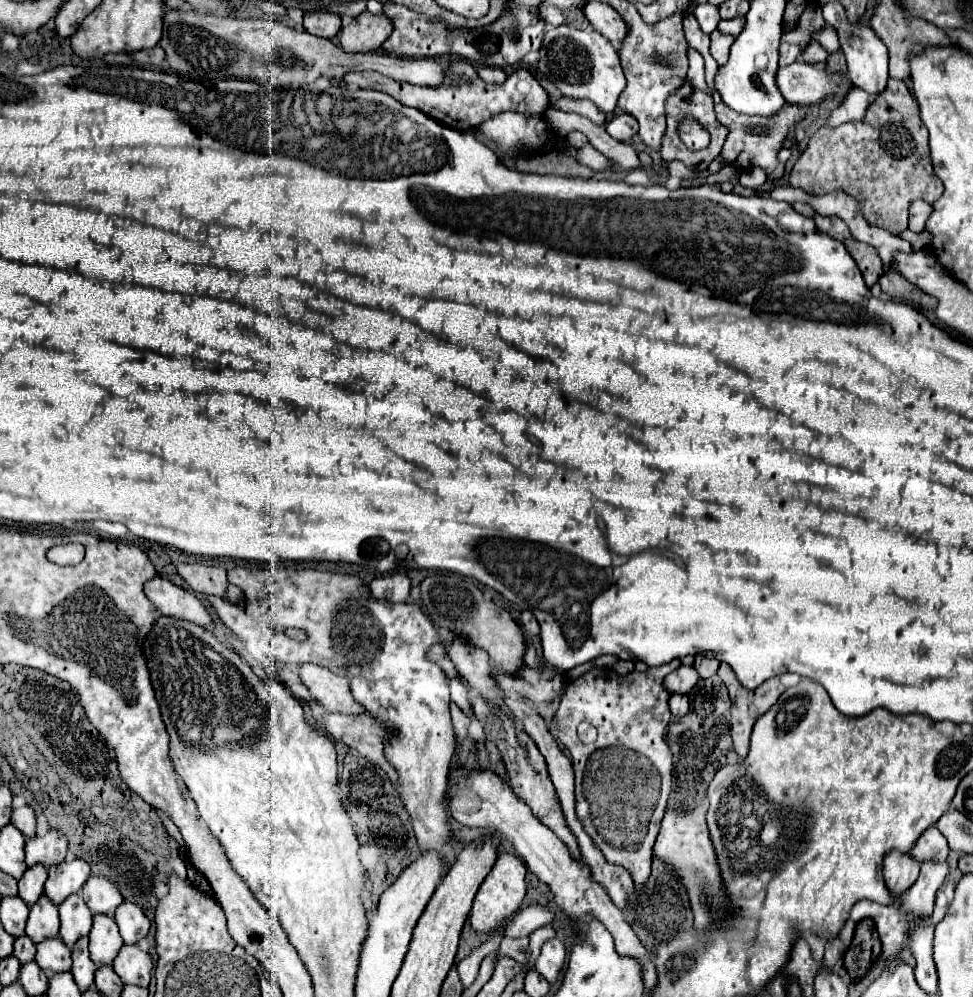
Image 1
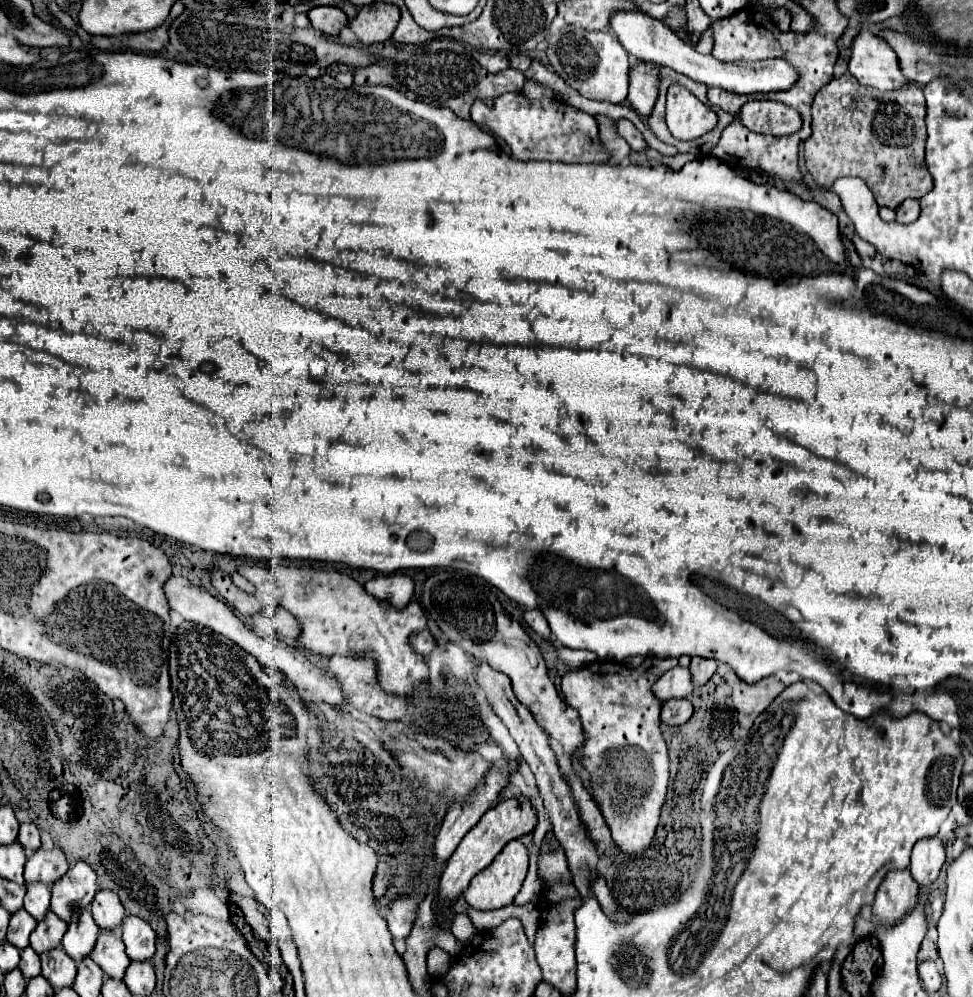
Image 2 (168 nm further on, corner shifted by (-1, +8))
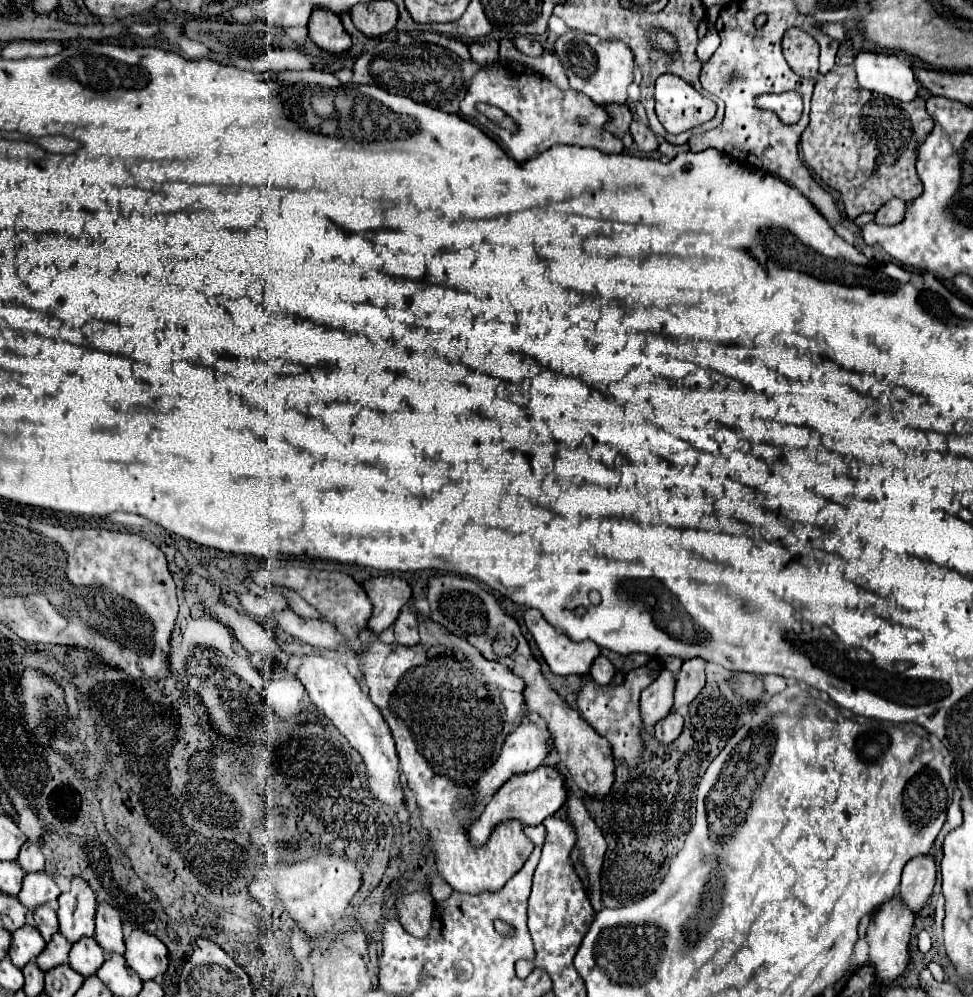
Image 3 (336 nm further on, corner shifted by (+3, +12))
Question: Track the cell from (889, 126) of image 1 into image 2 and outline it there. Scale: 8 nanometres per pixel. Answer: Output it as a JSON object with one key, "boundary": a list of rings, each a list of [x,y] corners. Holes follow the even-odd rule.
{"boundary":[[[848,72],[832,82],[832,86],[826,84],[824,88],[820,88],[814,98],[812,136],[804,140],[804,160],[812,180],[822,188],[830,188],[838,176],[858,176],[874,192],[878,206],[892,210],[896,210],[906,198],[922,198],[924,194],[928,194],[934,186],[934,180],[924,162],[926,104],[922,88],[918,84],[906,84],[906,88],[878,94],[872,88],[858,84],[858,80],[854,80],[854,76]]]}

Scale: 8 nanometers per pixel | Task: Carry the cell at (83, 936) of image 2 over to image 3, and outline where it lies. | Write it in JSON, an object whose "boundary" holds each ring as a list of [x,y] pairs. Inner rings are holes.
{"boundary":[[[82,938],[80,942],[76,942],[70,950],[70,968],[74,968],[76,972],[80,972],[84,978],[94,976],[96,970],[104,964],[104,950],[96,944],[94,938]]]}

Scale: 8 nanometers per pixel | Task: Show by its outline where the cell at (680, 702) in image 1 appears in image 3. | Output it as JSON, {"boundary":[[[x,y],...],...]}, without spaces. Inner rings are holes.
{"boundary":[[[670,712],[664,720],[660,720],[660,722],[656,724],[656,732],[654,732],[654,736],[656,736],[656,740],[658,740],[660,744],[672,744],[672,742],[680,736],[682,726],[684,726],[684,718],[682,718],[682,714],[678,714],[678,712]]]}

